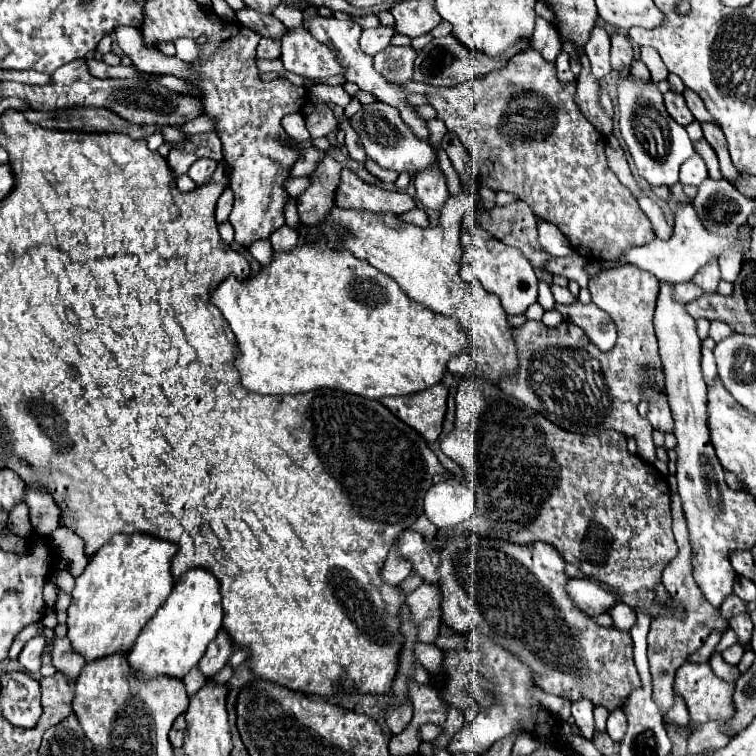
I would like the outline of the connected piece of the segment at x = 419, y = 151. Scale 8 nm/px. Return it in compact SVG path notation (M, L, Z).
M375 101L371 105L363 105L353 117L351 117L353 129L359 133L359 139L365 147L365 153L369 159L377 161L383 169L393 169L397 173L421 173L427 169L433 169L437 165L435 149L429 141L415 137L411 133L411 127L403 123L399 117L399 111L391 105L385 105L381 101Z

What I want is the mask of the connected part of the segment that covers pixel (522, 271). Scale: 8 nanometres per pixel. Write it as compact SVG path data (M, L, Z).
M471 227L471 243L463 249L463 279L477 279L485 291L497 295L507 315L521 315L529 305L537 301L537 277L533 265L519 253L519 249L511 245L503 245L503 241L495 241L491 233L485 233L483 227Z

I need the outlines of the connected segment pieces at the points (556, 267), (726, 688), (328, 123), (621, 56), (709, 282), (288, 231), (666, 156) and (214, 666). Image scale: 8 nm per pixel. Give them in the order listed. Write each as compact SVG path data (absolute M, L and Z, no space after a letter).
M571 253L567 257L557 257L557 259L551 259L547 263L547 271L553 273L553 275L563 275L567 277L569 281L577 281L579 287L587 287L589 283L589 277L587 277L587 271L583 269L583 265L587 265L587 259L579 257L579 253Z
M687 661L681 665L681 669L675 675L675 693L685 699L693 725L703 725L707 721L719 721L719 719L725 719L725 721L731 719L735 715L733 691L735 691L735 683L729 683L717 677L709 663Z
M315 105L315 111L307 117L307 129L315 139L315 137L327 137L329 133L337 131L339 125L333 111L327 105Z
M623 33L611 35L611 67L619 73L627 73L633 65L633 49L631 41Z
M711 261L709 265L705 265L705 267L699 269L699 273L693 277L693 283L695 283L697 287L701 287L703 293L707 293L707 295L717 293L719 281L721 281L721 275L719 275L719 265L717 265L717 261Z
M283 225L283 227L277 229L275 233L271 233L269 241L271 241L271 245L273 245L275 251L281 251L281 249L289 251L289 249L293 249L293 247L299 243L299 235L297 235L297 231L293 231L291 227Z
M629 77L619 81L619 129L629 147L629 153L635 161L639 175L649 185L671 187L679 181L679 167L691 153L695 153L691 139L687 137L685 127L677 125L665 105L663 95L657 91L655 83L635 83Z
M221 629L221 631L217 633L217 637L211 641L211 645L207 647L207 653L205 653L205 655L201 657L201 661L199 661L201 673L203 673L205 677L211 677L211 675L215 675L217 671L221 671L221 669L227 665L233 649L235 649L235 643L233 643L231 635L225 633L225 629Z

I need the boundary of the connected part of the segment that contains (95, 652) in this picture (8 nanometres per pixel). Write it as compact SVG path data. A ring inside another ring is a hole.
M147 533L113 535L107 545L103 545L87 563L85 571L77 577L77 585L71 593L71 605L67 609L67 637L75 651L79 651L85 661L93 661L117 651L129 651L145 627L145 623L155 615L155 611L165 603L173 589L171 561L177 553L177 545L171 541L157 539Z

